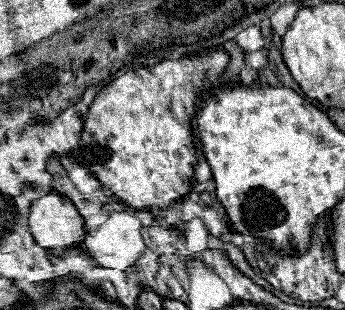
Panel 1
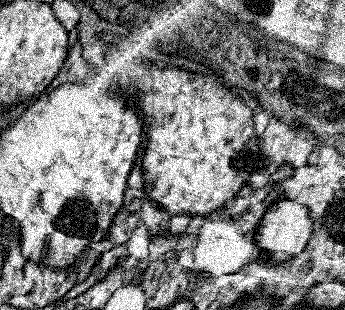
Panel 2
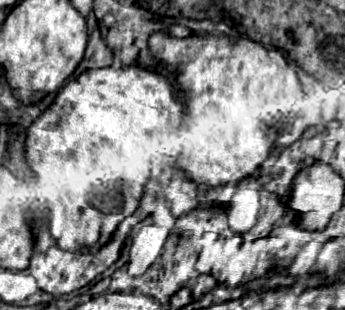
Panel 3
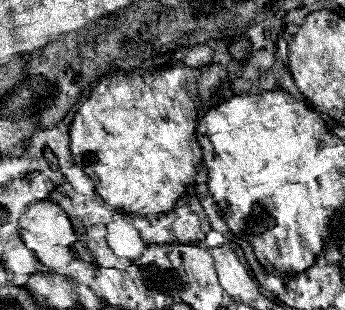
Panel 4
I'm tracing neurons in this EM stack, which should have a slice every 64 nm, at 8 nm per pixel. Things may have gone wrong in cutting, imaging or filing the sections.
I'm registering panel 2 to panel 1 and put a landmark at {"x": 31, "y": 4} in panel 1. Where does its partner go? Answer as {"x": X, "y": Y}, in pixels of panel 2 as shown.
{"x": 307, "y": 10}

